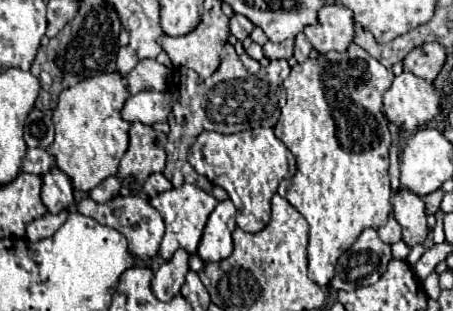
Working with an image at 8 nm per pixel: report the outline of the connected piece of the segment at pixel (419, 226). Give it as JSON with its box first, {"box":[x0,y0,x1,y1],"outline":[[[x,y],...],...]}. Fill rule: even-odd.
{"box":[391,189,429,247],"outline":[[[399,189],[397,193],[391,195],[391,205],[395,219],[403,227],[403,241],[411,247],[423,243],[429,233],[423,197],[415,195],[409,189]]]}

